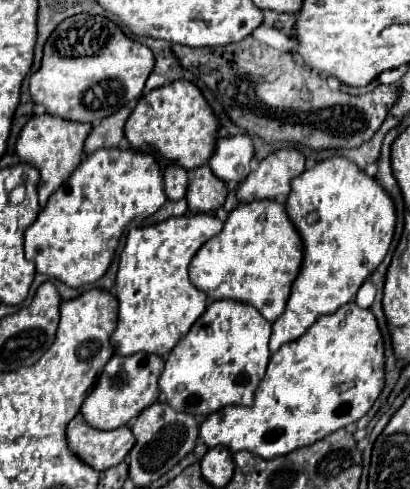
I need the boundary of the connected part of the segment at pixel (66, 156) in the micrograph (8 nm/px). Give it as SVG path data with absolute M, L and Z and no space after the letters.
M34 116L26 122L26 126L22 128L18 142L16 142L16 154L20 158L20 162L28 162L34 168L40 170L40 206L44 206L50 198L50 194L76 170L76 166L82 160L82 146L84 146L84 138L88 136L90 126L82 124L82 122L68 122L56 116Z

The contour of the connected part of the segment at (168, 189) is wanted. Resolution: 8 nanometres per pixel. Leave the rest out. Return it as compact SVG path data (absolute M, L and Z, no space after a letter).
M168 166L164 170L164 192L168 200L182 200L186 194L188 184L188 172L180 166Z

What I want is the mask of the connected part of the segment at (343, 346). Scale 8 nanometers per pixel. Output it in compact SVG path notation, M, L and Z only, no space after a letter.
M348 302L338 312L322 316L296 342L284 344L276 354L272 354L266 376L256 388L254 404L250 408L228 406L218 412L212 412L200 424L200 440L208 448L224 446L232 454L246 450L260 458L272 460L296 448L312 446L316 440L340 428L346 428L348 424L354 424L370 410L382 388L384 388L384 342L376 318L370 310L358 308L354 302Z

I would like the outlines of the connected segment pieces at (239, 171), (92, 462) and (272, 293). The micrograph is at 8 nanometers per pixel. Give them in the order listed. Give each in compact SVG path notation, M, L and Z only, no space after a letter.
M236 134L216 142L208 166L222 182L242 182L250 174L252 156L254 148L250 136Z
M76 416L66 426L66 444L68 448L94 470L108 470L118 466L128 450L134 446L134 434L128 426L118 430L102 432L90 428L82 416Z
M254 200L238 204L228 214L222 232L202 244L190 262L190 280L210 300L240 300L254 306L268 322L274 322L284 312L300 264L300 234L286 218L284 204Z

